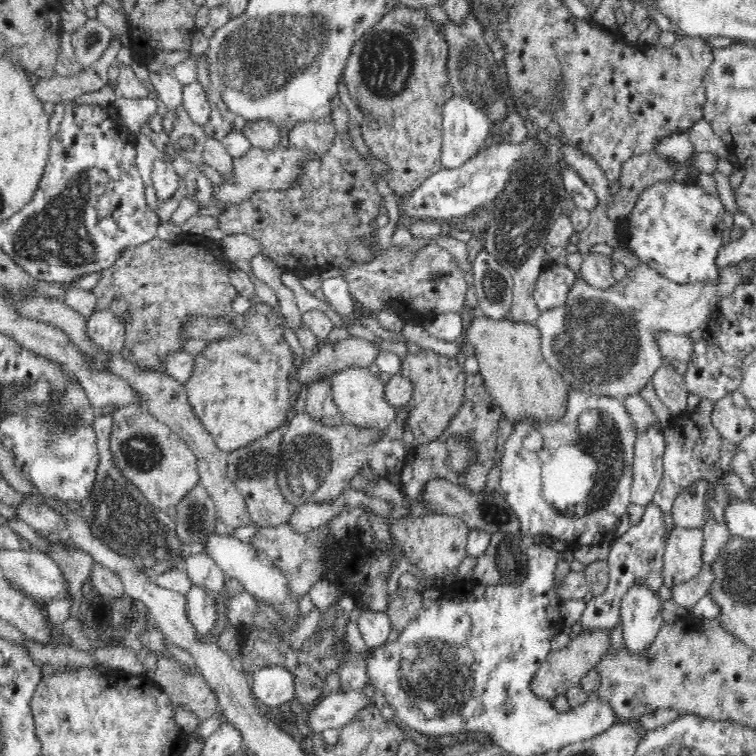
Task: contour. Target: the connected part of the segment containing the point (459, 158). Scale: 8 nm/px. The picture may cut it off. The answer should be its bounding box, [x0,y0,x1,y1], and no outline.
[441,95,490,169]

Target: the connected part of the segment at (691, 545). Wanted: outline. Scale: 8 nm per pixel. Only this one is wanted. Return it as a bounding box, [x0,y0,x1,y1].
[663,526,703,589]

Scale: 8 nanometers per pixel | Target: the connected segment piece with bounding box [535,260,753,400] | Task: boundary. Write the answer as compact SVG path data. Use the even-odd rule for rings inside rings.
M742 260L740 264L718 268L718 278L712 284L678 284L640 262L628 270L626 277L615 281L605 292L588 285L578 274L575 288L568 294L568 302L564 306L546 310L535 322L541 333L540 347L544 361L564 378L566 385L576 387L586 394L606 395L621 400L628 395L638 395L663 366L663 356L657 340L654 340L654 334L662 331L687 336L703 327L711 321L718 304L728 298L737 284L748 281L752 274L753 262Z

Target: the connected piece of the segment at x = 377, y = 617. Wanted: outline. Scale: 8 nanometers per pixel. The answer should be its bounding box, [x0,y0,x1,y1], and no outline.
[357,610,393,649]

